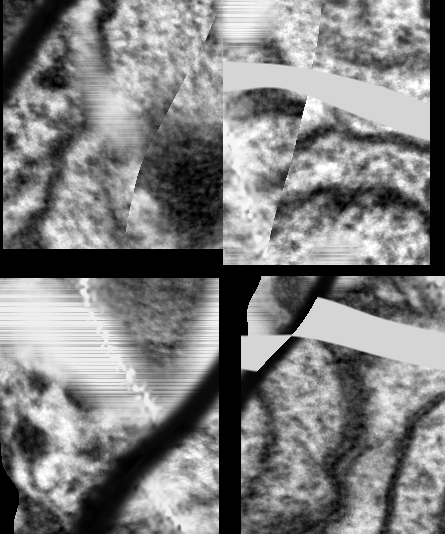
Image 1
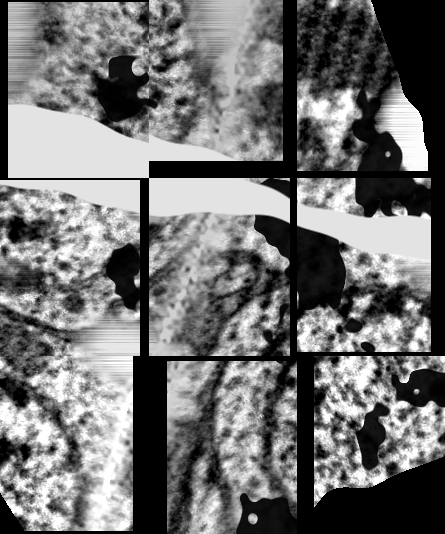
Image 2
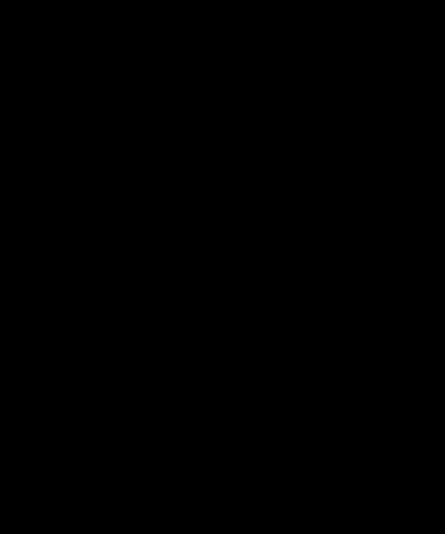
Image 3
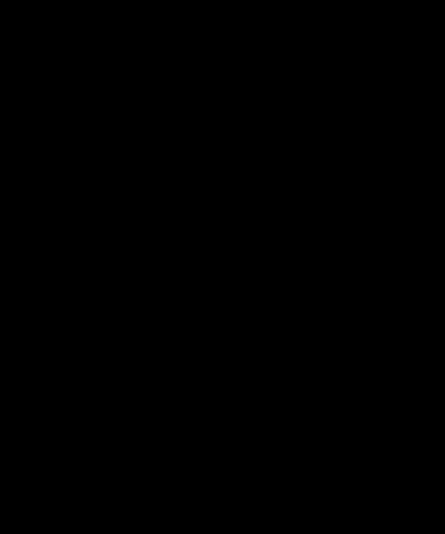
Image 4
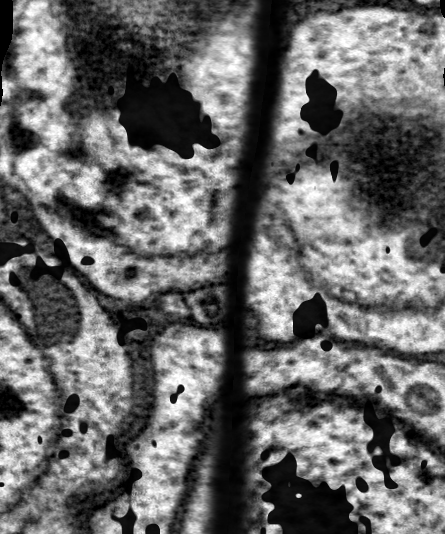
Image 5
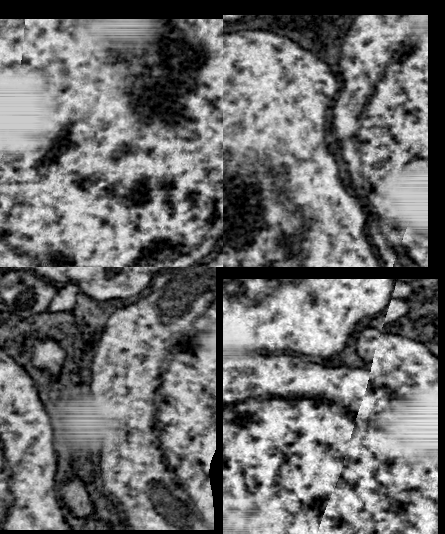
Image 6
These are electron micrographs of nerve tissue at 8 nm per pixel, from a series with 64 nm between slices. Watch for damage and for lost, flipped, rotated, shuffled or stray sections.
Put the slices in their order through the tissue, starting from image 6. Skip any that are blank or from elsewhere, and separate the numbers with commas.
6, 2, 1, 5

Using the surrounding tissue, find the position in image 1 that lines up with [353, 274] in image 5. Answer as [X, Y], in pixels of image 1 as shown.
[369, 35]

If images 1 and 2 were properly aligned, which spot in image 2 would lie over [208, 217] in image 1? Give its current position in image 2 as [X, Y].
[328, 59]

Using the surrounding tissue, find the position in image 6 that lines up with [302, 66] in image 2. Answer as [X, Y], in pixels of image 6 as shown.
[255, 216]

